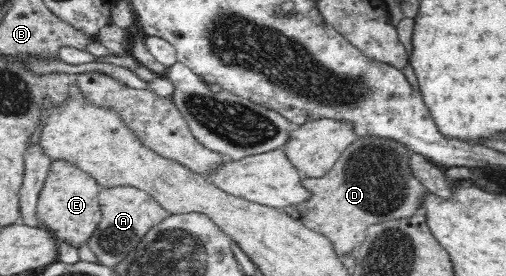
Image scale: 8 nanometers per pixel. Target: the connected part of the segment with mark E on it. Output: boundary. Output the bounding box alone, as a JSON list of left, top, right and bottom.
[36,159,103,250]

